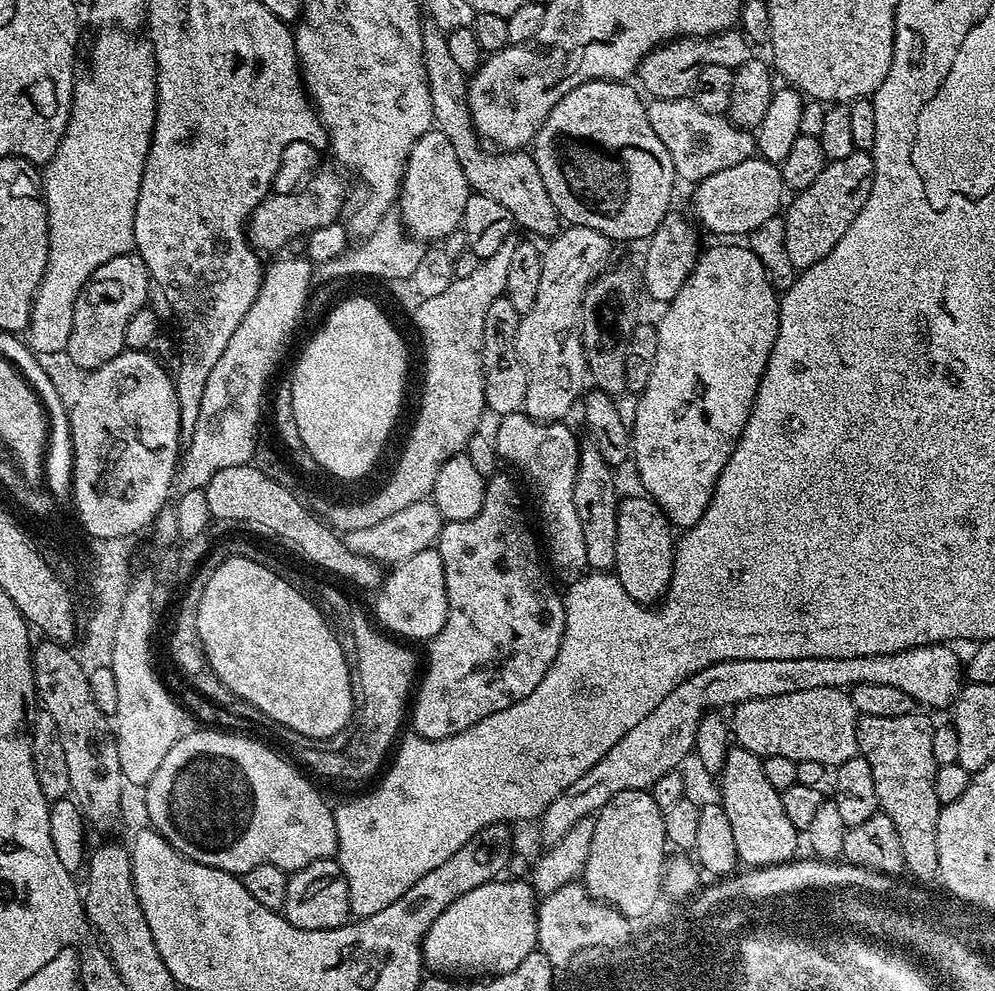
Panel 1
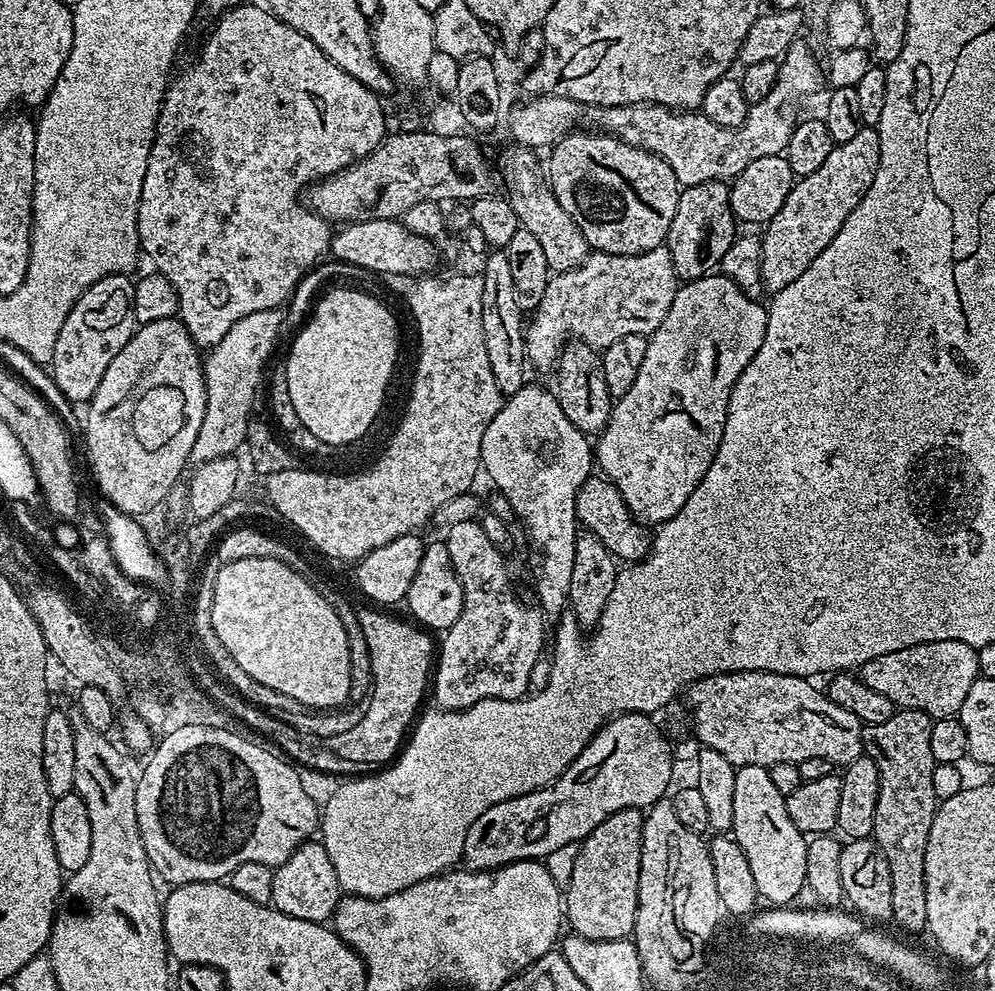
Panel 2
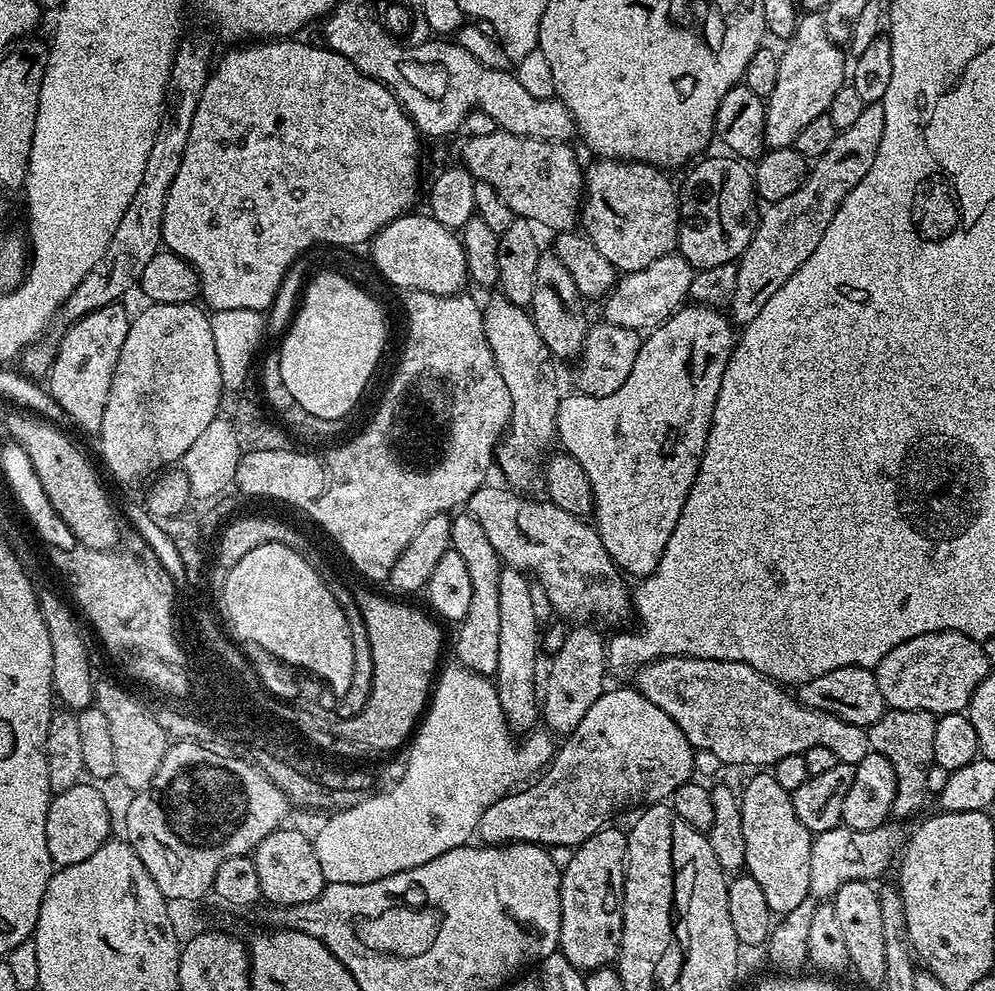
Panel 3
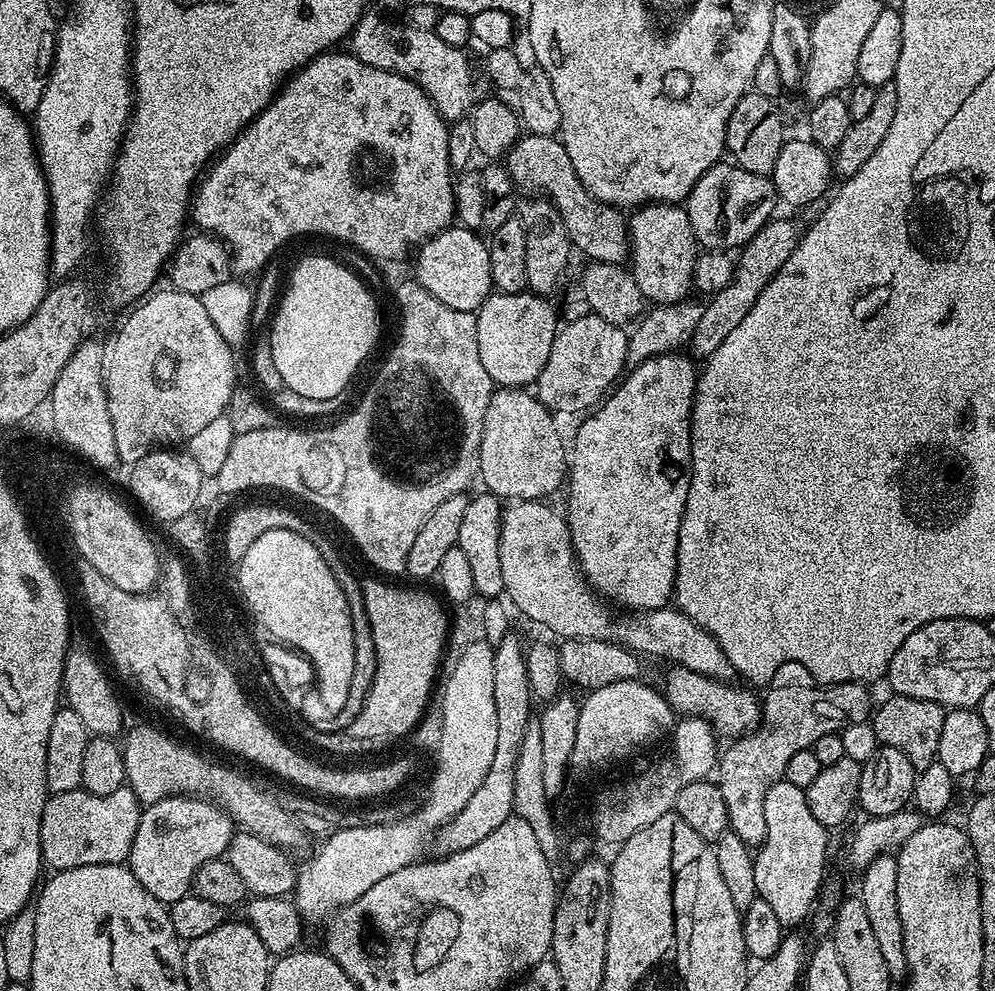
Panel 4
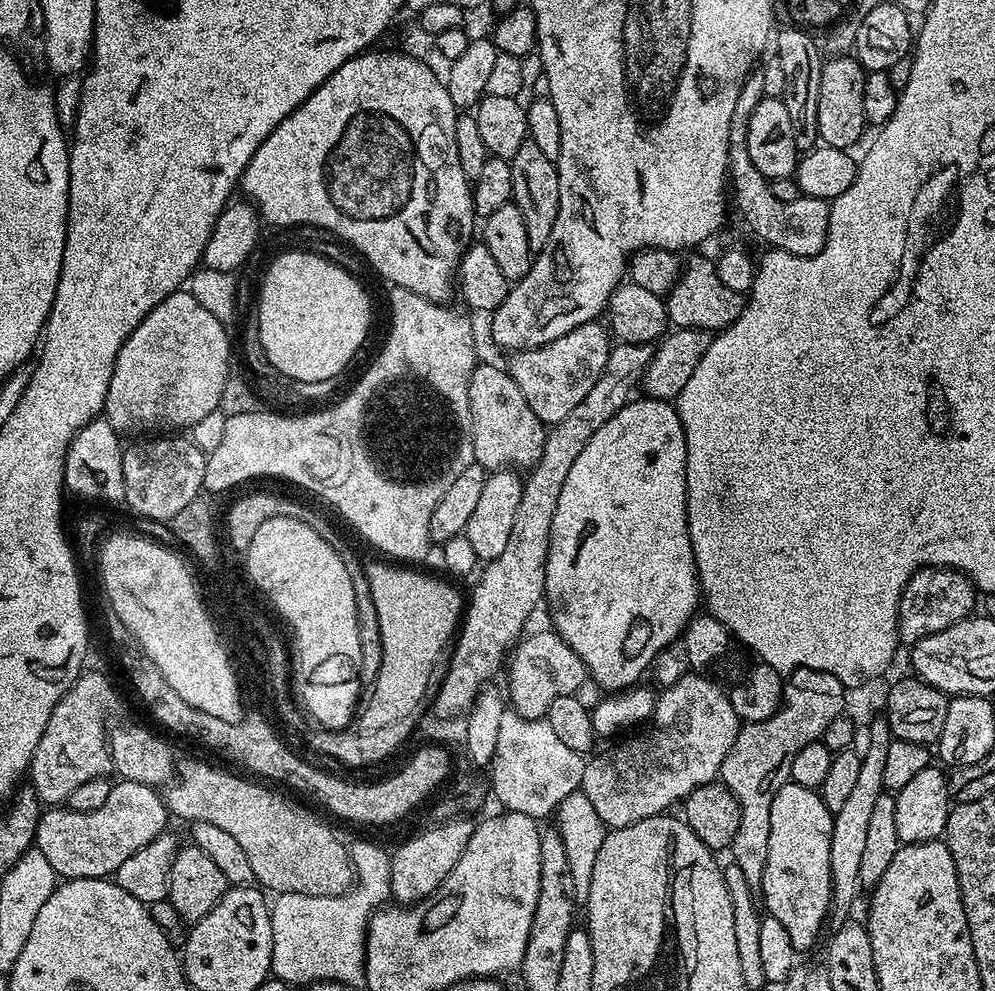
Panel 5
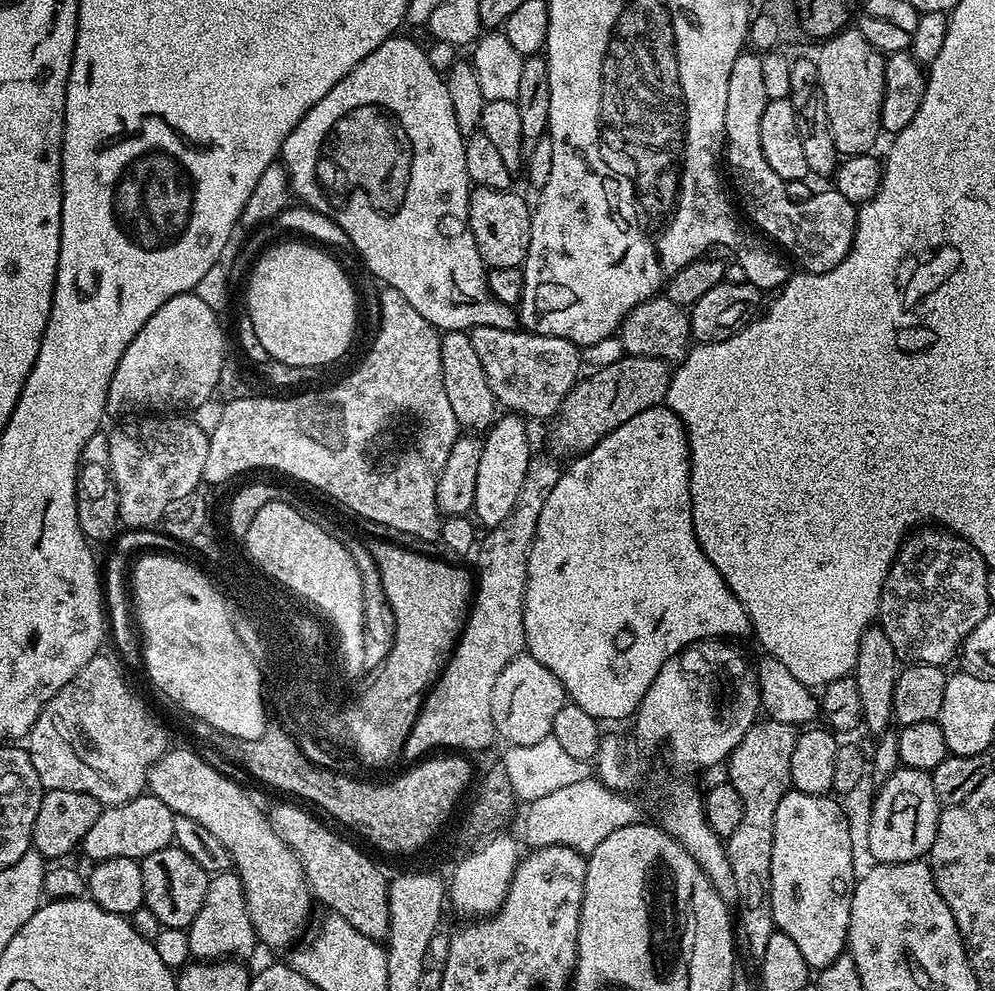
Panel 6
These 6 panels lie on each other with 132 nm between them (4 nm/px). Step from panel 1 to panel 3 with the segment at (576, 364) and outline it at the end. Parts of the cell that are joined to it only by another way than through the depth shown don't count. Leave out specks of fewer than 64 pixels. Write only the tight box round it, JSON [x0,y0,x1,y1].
[603,254,697,329]

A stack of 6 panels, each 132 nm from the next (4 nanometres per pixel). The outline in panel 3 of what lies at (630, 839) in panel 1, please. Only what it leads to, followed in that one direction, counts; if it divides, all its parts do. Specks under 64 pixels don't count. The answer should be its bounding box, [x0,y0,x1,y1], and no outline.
[559,826,628,974]

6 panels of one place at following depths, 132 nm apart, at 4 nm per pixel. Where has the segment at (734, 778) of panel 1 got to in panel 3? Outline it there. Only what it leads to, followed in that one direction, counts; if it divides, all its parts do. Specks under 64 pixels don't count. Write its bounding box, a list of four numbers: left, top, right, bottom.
[739,770,813,914]

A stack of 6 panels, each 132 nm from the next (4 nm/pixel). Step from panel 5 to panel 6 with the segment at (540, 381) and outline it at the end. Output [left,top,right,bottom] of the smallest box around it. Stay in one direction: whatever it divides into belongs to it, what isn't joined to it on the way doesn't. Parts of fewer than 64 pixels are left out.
[470,326,581,421]

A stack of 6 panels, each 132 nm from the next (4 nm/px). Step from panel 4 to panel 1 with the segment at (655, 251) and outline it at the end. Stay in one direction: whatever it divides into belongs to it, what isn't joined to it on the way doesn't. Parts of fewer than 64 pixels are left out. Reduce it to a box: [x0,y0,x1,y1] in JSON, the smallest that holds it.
[530,80,678,242]

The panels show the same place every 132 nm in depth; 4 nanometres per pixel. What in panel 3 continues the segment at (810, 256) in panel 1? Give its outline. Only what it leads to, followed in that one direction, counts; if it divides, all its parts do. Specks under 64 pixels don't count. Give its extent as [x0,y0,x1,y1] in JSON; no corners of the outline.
[727,103,883,326]

